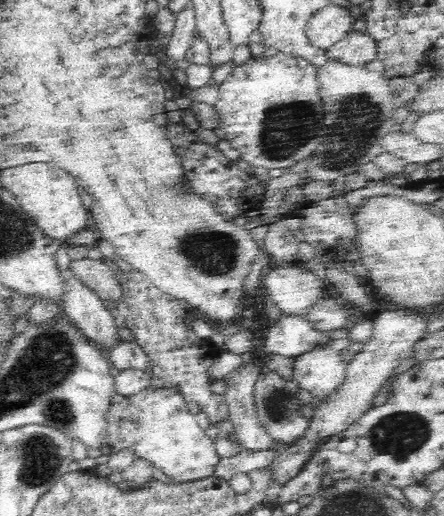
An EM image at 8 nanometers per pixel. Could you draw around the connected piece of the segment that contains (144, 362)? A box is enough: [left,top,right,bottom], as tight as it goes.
[106,340,150,372]

